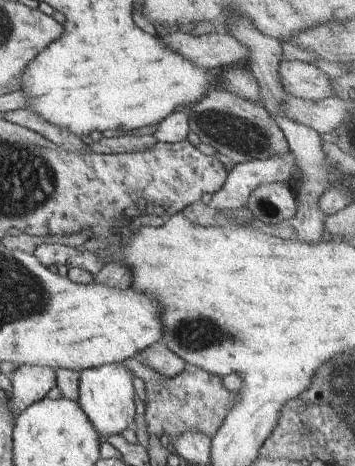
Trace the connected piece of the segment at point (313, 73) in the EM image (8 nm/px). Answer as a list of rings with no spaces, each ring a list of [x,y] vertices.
[[[282,59],[278,73],[284,91],[297,98],[323,100],[335,95],[329,75],[314,64]]]

